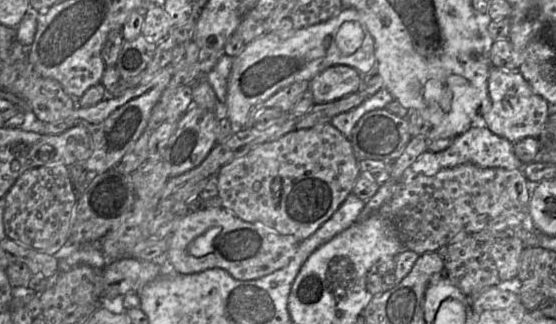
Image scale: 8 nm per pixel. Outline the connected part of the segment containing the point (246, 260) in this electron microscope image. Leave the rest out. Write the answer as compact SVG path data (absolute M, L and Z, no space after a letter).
M205 208L189 212L167 237L166 262L173 272L195 274L212 268L229 272L237 280L258 279L288 265L301 241L292 235L282 235L261 222L247 222L225 208Z

